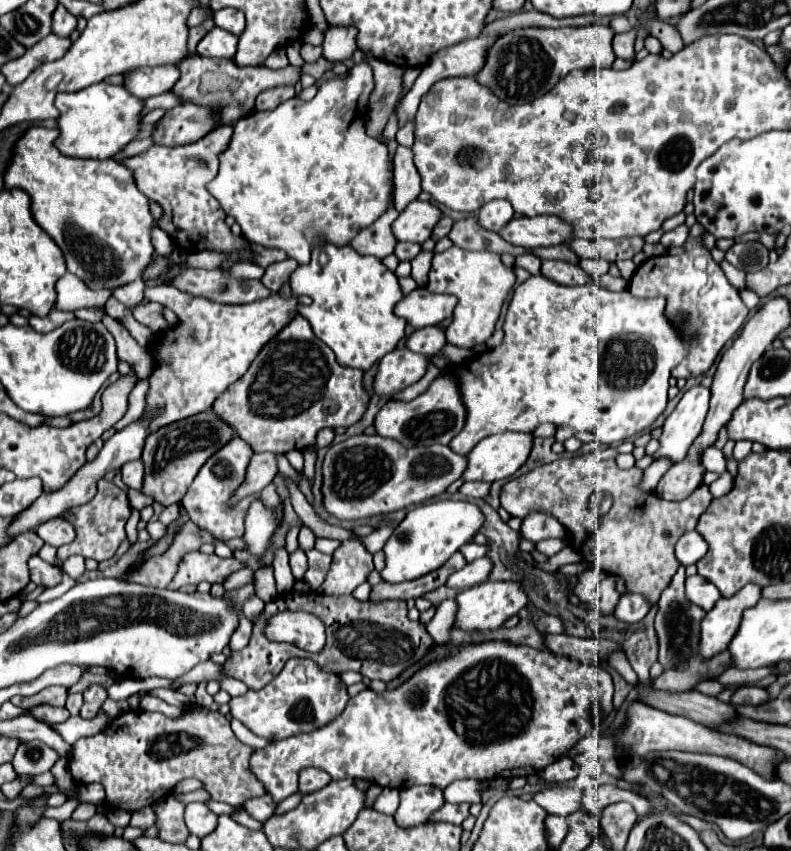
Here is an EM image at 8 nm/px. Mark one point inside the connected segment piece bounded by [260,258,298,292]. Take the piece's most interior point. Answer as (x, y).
(277, 273)

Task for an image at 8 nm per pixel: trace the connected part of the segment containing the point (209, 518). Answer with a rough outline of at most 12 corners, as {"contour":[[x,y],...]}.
{"contour":[[232,438],[200,468],[182,498],[192,522],[240,538],[244,508],[226,500],[252,448]]}

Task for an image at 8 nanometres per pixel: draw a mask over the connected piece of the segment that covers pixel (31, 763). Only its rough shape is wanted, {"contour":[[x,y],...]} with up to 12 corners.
{"contour":[[22,742],[12,766],[20,776],[48,772],[60,756],[40,742]]}

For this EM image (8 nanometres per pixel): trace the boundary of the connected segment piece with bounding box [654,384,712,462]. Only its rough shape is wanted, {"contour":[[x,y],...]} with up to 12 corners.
{"contour":[[710,388],[686,390],[662,426],[660,450],[680,462],[702,432]]}

